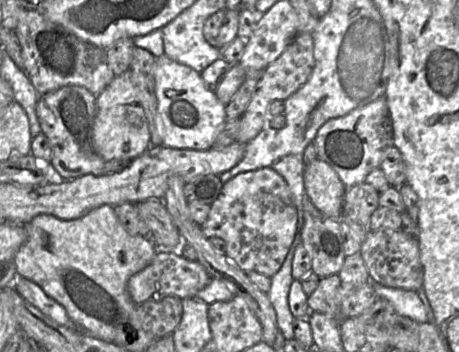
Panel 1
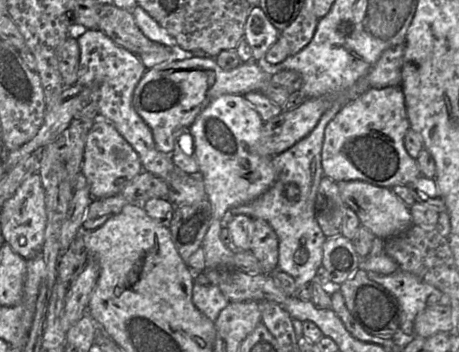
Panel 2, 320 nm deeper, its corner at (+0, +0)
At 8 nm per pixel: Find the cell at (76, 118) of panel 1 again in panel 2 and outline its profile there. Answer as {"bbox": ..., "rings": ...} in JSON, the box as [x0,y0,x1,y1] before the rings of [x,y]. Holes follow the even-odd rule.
{"bbox":[81,116,143,199],"rings":[[[96,116],[87,136],[81,171],[94,199],[118,195],[138,174],[143,172],[139,154],[116,127],[102,116]]]}

